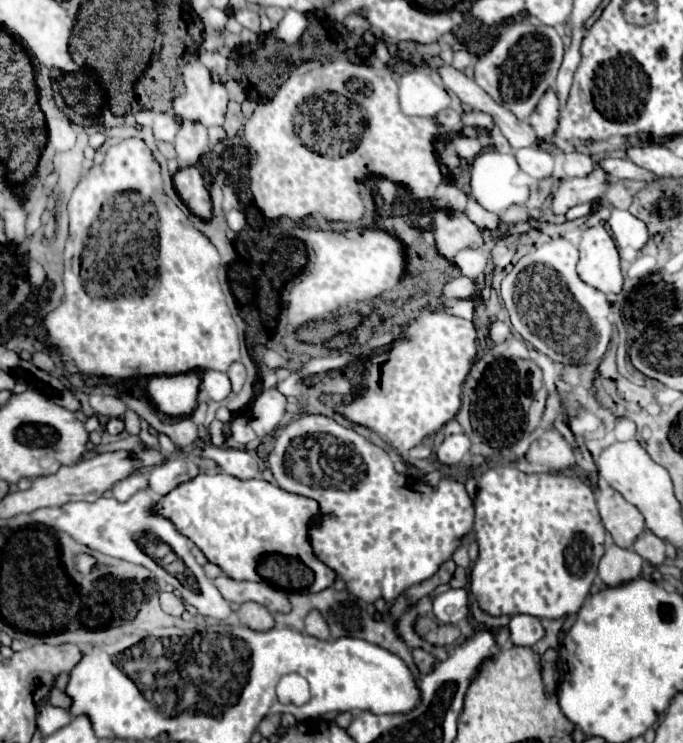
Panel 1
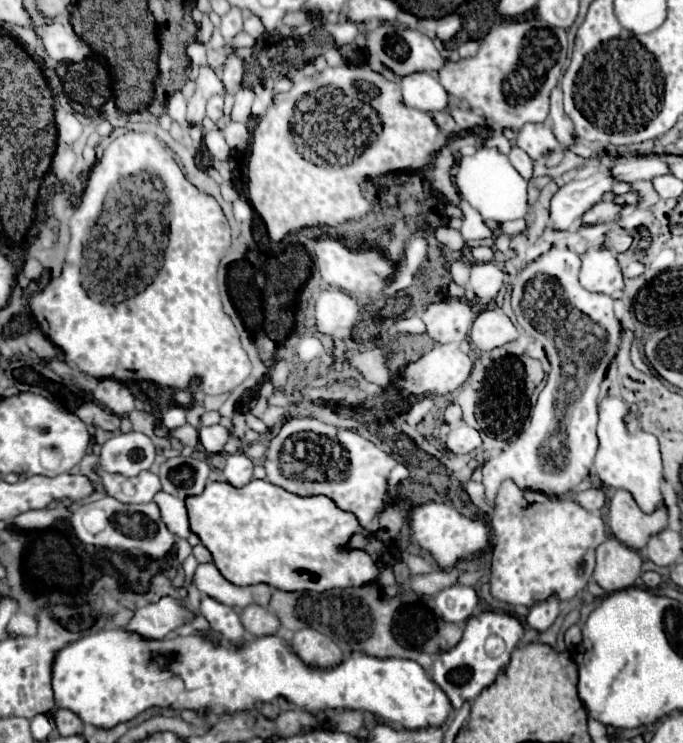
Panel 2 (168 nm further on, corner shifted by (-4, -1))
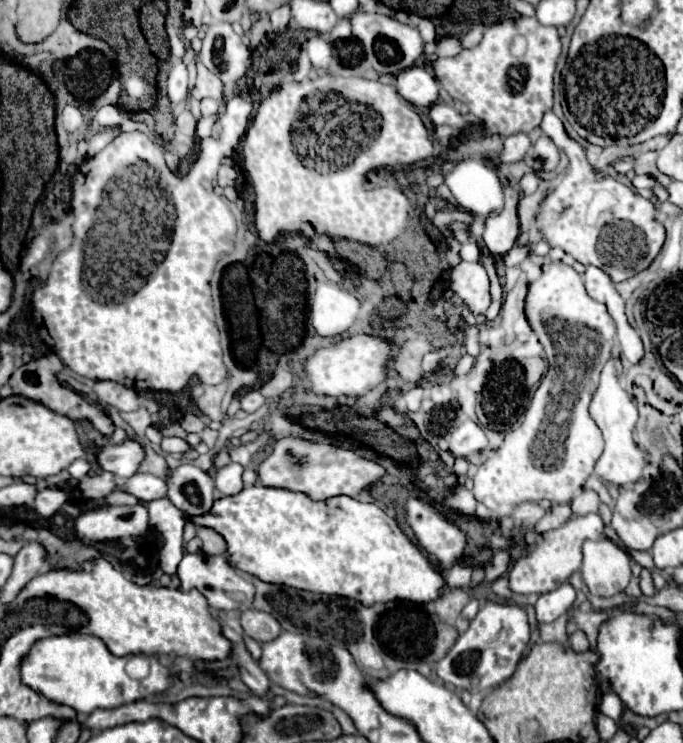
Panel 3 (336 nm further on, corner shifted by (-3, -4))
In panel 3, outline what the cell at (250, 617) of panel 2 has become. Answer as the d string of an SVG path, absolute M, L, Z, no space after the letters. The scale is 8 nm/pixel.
M249 608L241 614L241 626L245 636L265 644L269 640L275 640L281 634L281 626L279 622L275 622L275 618L271 618L271 614Z

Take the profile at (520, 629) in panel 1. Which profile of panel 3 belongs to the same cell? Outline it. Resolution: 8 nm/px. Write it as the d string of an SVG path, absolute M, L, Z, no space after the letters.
M561 584L559 588L547 594L541 594L535 604L537 622L545 624L545 622L557 620L561 614L565 614L571 608L573 600L575 600L575 590L571 584Z

